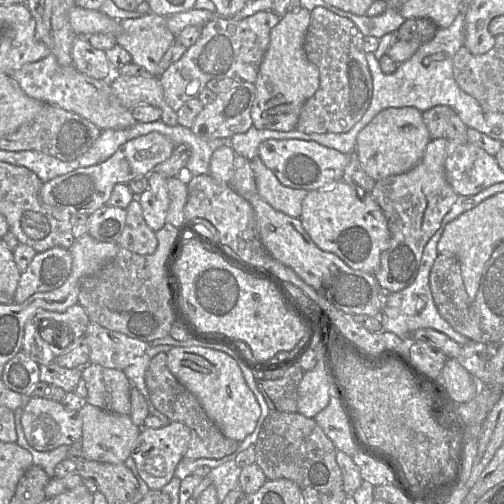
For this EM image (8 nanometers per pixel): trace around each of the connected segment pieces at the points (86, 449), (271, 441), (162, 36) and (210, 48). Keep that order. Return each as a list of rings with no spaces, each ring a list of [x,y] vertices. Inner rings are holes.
[[[88,403],[78,413],[82,420],[81,449],[85,457],[103,463],[124,463],[140,434],[140,427],[132,422],[130,415],[107,412]]]
[[[272,410],[265,418],[256,444],[256,464],[261,468],[267,480],[289,479],[301,489],[311,487],[319,493],[342,487],[342,471],[336,461],[336,447],[327,437],[314,418],[307,418],[299,412],[281,412]]]
[[[147,13],[137,18],[120,20],[120,32],[116,36],[116,42],[129,52],[132,62],[143,67],[147,74],[156,75],[157,67],[162,57],[176,40],[176,37],[167,26],[167,17]]]
[[[272,10],[260,11],[242,19],[214,16],[202,26],[199,39],[158,77],[167,104],[178,111],[188,100],[198,98],[207,83],[214,79],[240,78],[254,84],[269,47],[271,29],[280,18]]]

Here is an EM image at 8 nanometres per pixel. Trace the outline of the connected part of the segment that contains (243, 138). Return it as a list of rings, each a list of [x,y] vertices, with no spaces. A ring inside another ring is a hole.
[[[253,125],[245,133],[235,134],[230,138],[230,146],[235,154],[253,160],[258,157],[259,145],[268,139],[298,139],[310,141],[310,134],[300,134],[289,131],[288,133],[278,133],[275,130],[260,130]]]

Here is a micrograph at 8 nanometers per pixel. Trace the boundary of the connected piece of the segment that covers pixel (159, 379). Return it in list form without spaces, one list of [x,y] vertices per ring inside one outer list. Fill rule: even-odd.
[[[159,353],[151,358],[145,372],[145,383],[154,407],[170,421],[184,423],[190,429],[190,441],[184,454],[185,458],[220,459],[237,450],[240,442],[225,437],[208,418],[198,399],[170,372],[167,366],[167,353]]]

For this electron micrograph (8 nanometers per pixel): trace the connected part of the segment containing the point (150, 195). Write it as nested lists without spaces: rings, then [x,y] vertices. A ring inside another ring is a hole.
[[[152,171],[148,176],[148,188],[137,197],[143,217],[151,230],[157,232],[166,224],[169,207],[168,178],[161,173]]]

